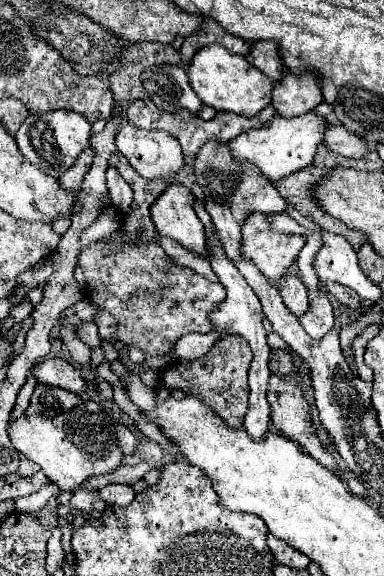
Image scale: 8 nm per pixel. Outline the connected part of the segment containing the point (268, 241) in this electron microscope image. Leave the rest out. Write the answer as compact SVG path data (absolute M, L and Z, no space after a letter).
M250 214L242 224L242 248L240 256L256 264L256 268L270 280L278 282L296 262L298 252L306 244L306 238L272 234L264 214Z

